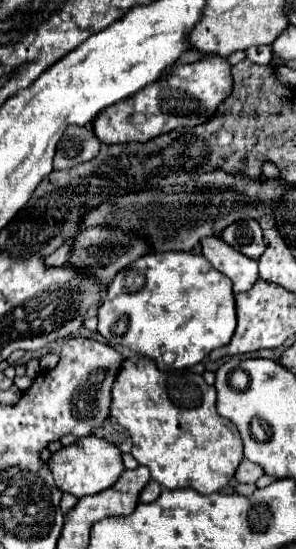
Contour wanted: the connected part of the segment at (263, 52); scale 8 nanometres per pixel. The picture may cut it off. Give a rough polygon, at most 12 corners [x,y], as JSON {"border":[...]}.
{"border":[[250,47],[246,59],[252,63],[270,63],[270,47]]}

